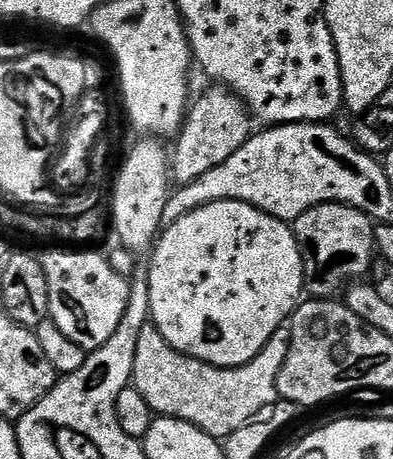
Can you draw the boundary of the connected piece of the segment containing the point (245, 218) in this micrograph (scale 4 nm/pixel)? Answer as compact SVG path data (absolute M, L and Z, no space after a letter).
M218 200L209 202L192 212L186 212L177 222L166 225L160 231L153 247L150 249L151 265L147 268L147 308L151 311L150 323L154 324L157 331L163 335L165 342L173 346L177 351L200 360L206 364L212 364L218 368L240 368L242 364L248 364L256 360L263 348L269 342L272 334L280 331L288 323L289 317L300 303L303 292L303 272L305 265L303 256L299 252L299 243L295 237L292 225L286 220L278 220L245 202L236 200Z

